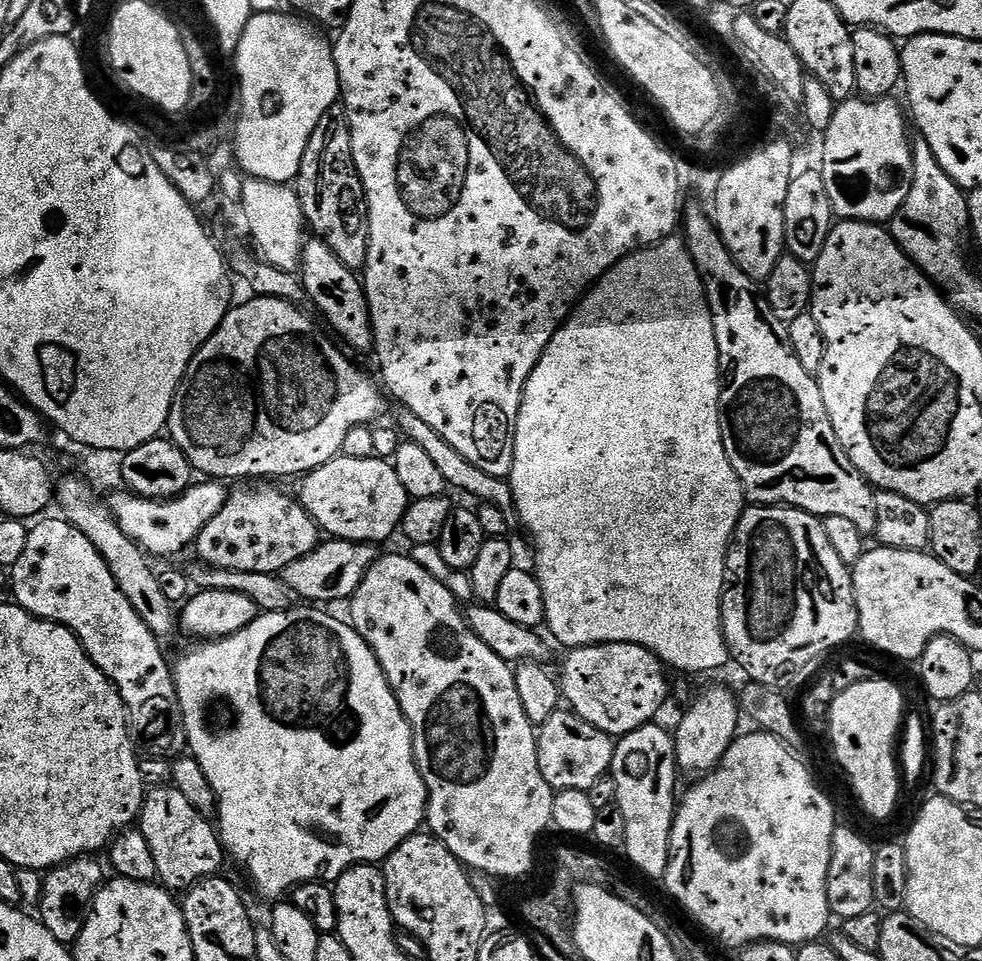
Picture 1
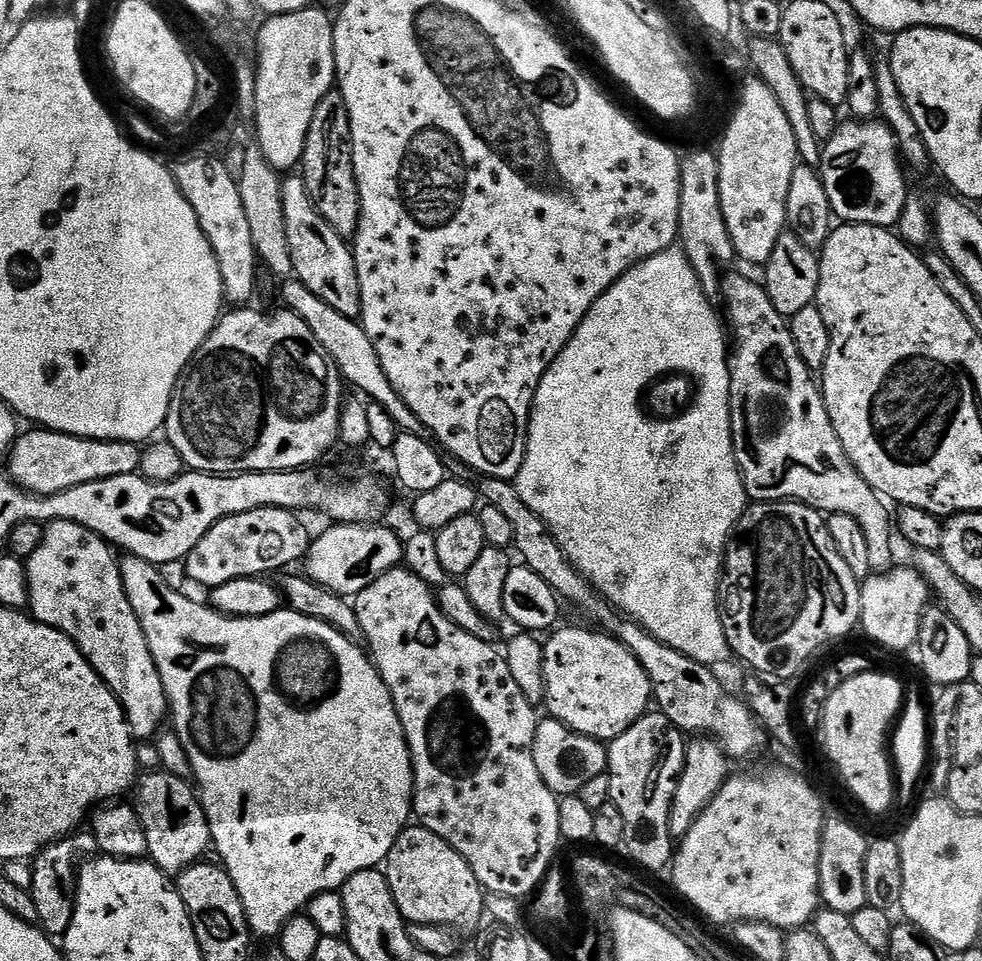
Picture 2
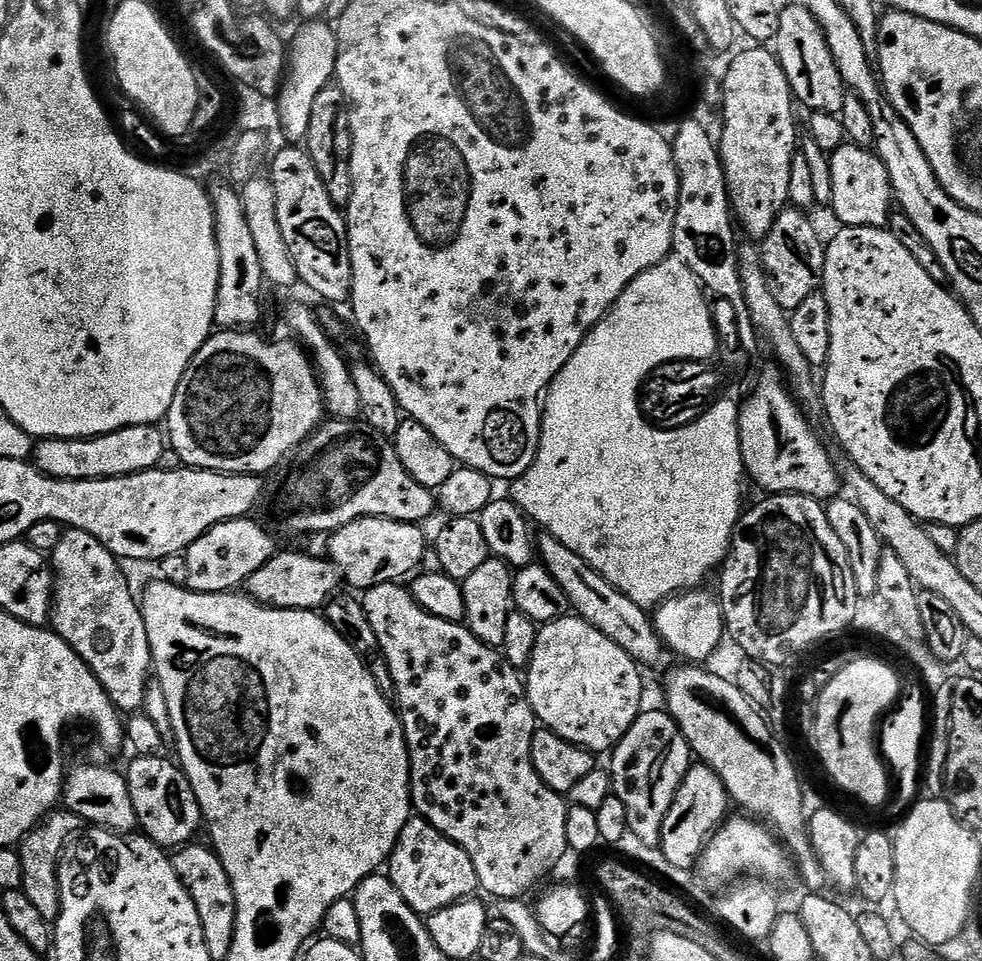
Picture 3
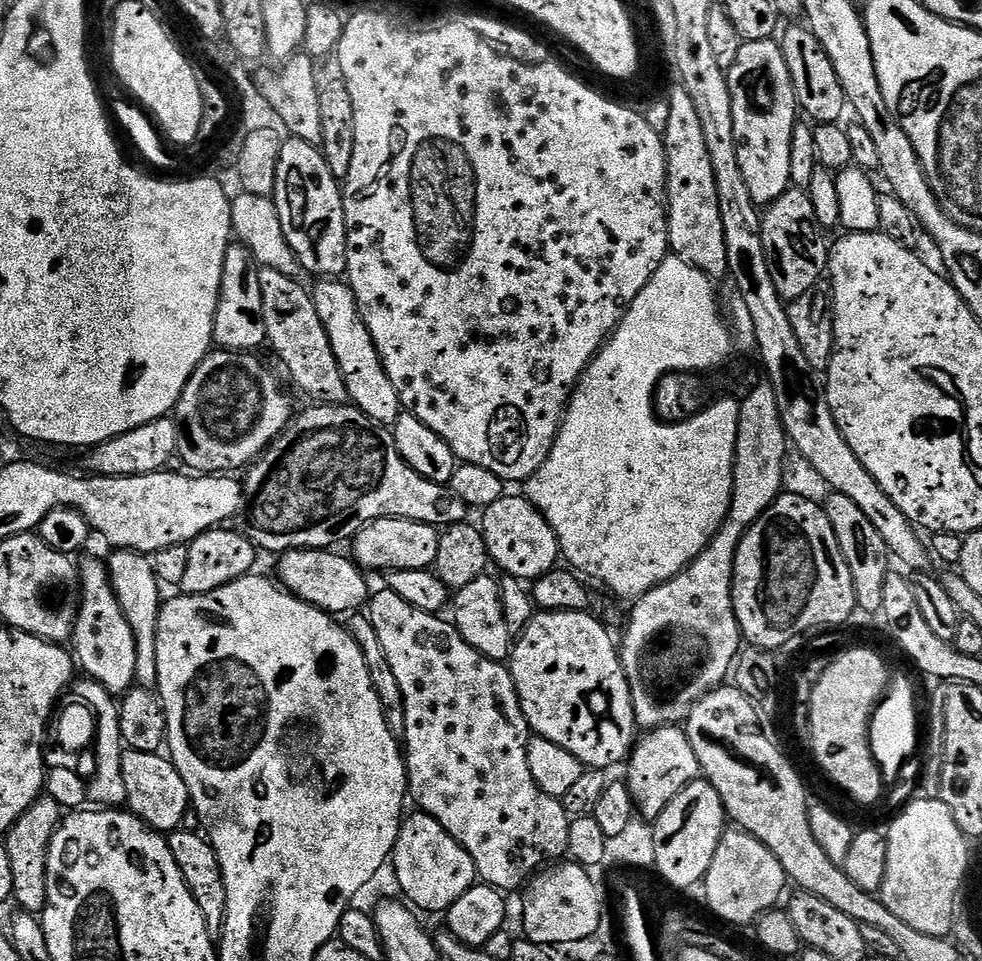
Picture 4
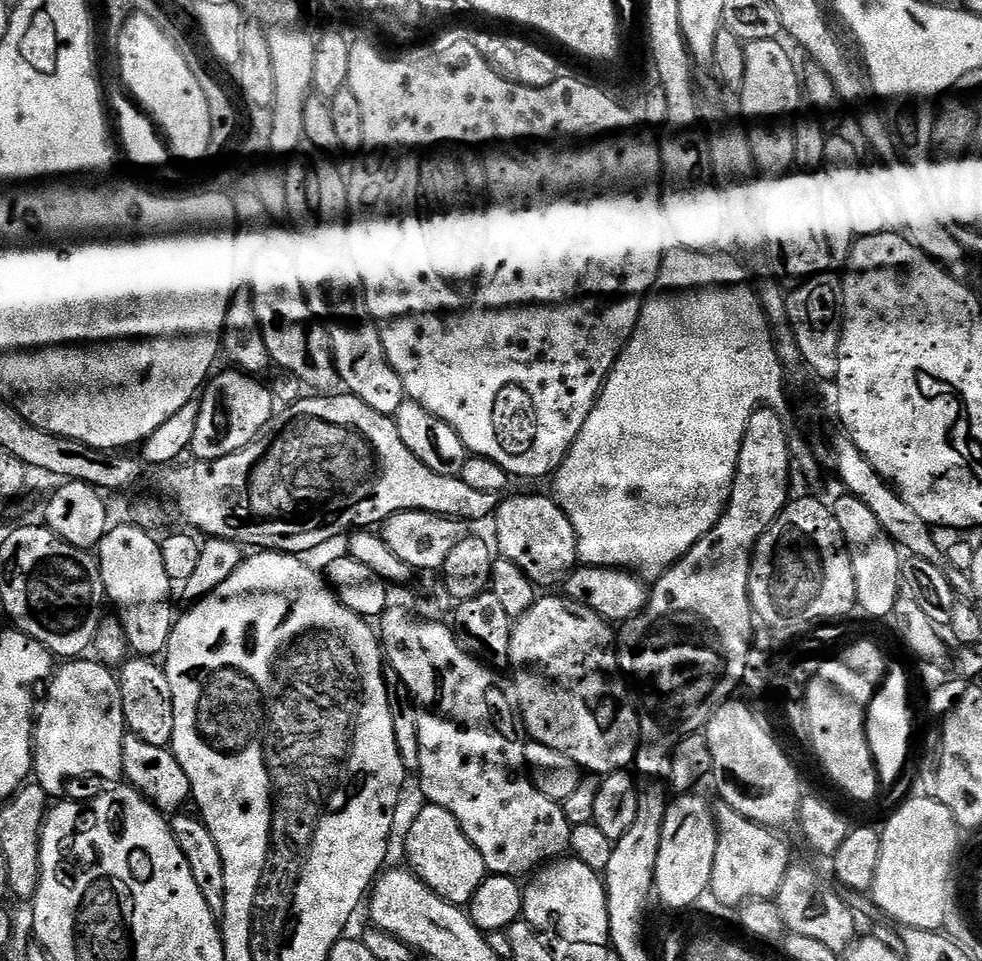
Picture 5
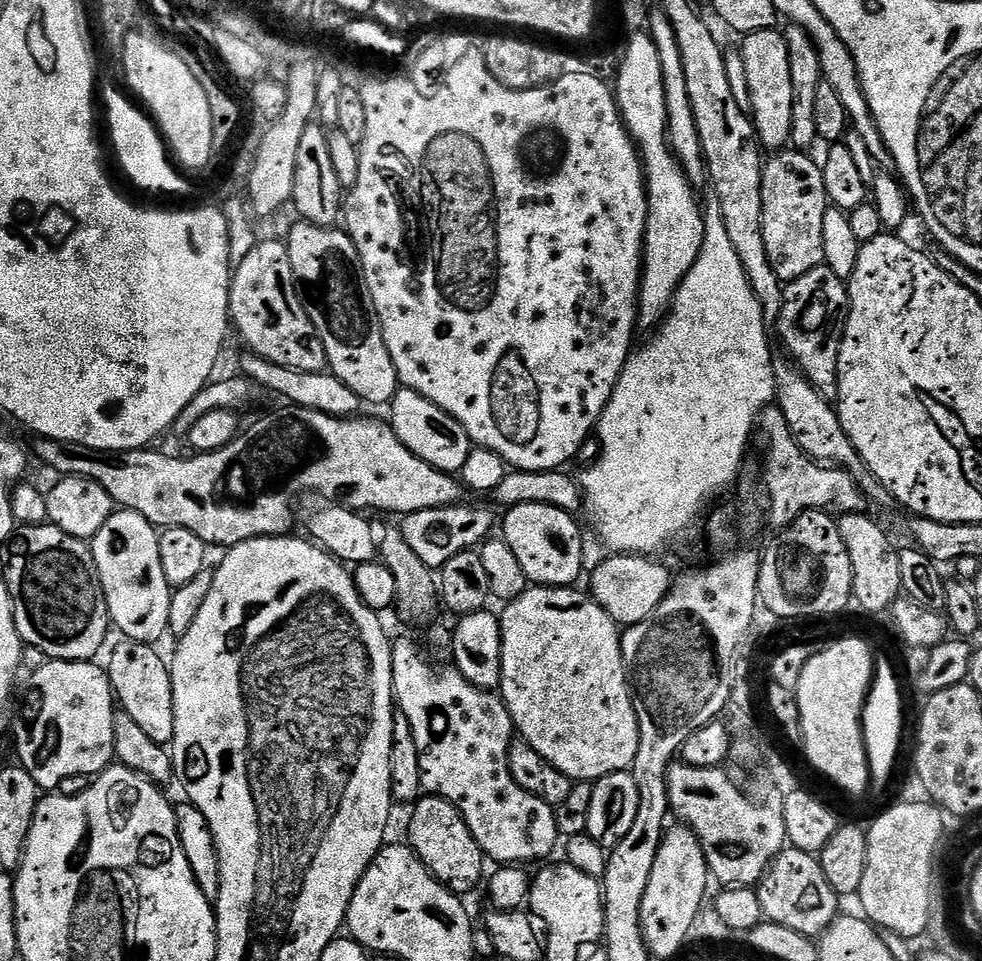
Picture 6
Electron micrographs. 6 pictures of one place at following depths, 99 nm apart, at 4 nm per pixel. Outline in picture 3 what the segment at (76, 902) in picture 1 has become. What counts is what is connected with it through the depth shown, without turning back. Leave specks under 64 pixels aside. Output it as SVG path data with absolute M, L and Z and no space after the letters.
M53 810L18 845L22 858L22 891L50 925L55 925L56 919L60 917L60 883L58 882L60 855L64 853L66 842L71 841L81 828L82 821L74 813L67 810Z

